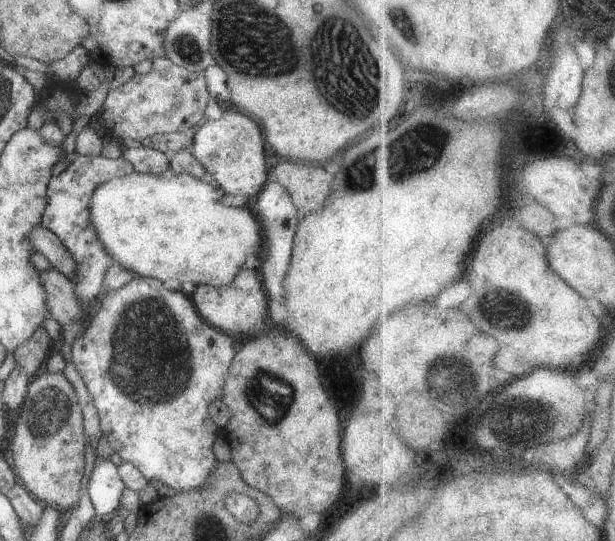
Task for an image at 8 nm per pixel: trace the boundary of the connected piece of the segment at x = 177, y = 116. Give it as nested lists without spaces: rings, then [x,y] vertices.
[[[154,58],[149,73],[135,73],[129,82],[108,92],[98,116],[105,122],[111,139],[142,141],[153,135],[185,132],[195,124],[201,124],[209,98],[206,74],[189,72],[169,58]]]

